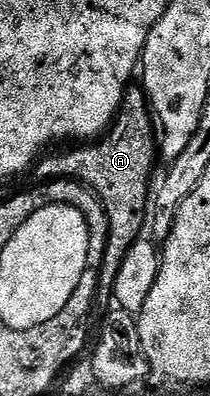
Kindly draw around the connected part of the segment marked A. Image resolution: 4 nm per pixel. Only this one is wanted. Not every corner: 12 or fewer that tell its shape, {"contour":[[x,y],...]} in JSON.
{"contour":[[141,86],[112,126],[58,159],[108,213],[97,306],[111,306],[120,265],[143,238],[159,162]]}

